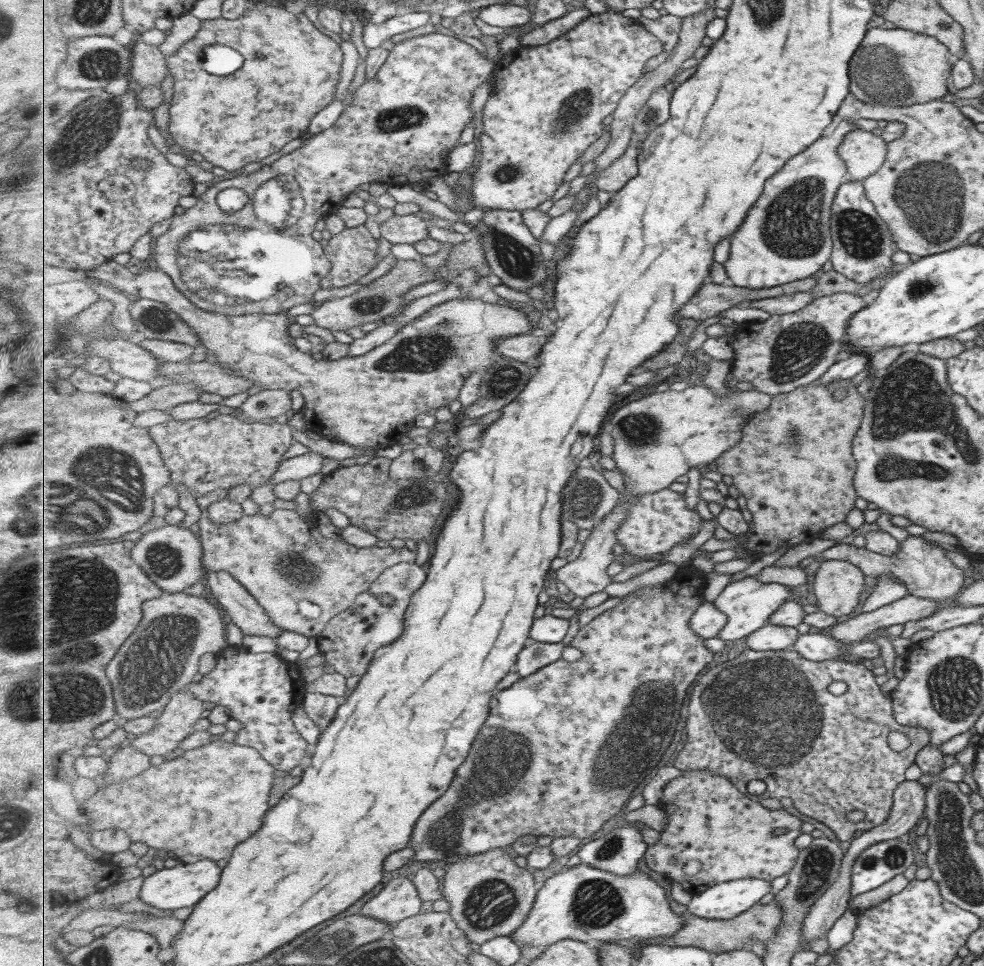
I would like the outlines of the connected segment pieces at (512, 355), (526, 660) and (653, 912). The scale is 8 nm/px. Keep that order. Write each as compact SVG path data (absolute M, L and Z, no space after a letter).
M530 332L500 339L497 342L497 349L504 357L534 366L538 364L538 356L544 352L543 348L548 341L548 337L534 336Z
M537 641L531 644L521 652L518 661L518 672L523 677L529 677L543 668L562 660L564 650L566 650L564 642L547 643Z
M584 862L572 868L564 868L545 882L538 893L537 903L526 924L511 937L514 942L526 950L530 944L552 947L553 944L566 939L599 943L601 941L630 940L630 938L672 937L677 936L686 925L687 918L684 914L672 910L666 890L644 872L637 870L633 874L614 874L602 868L594 868L593 864Z

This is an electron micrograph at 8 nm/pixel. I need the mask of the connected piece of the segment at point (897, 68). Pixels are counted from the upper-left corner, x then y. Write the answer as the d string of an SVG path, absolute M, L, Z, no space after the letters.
M873 27L866 31L864 41L862 52L850 64L850 80L854 80L850 93L860 102L904 107L940 100L948 93L949 50L938 39L901 28Z

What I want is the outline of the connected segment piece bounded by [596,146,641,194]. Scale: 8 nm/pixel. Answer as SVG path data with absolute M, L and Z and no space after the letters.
M633 146L620 157L608 170L605 170L597 179L596 185L599 190L610 194L620 192L640 172L639 158L641 149Z

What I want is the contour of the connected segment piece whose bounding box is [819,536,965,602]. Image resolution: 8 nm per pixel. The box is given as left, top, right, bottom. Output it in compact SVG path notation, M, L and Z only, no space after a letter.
M908 536L900 544L898 553L894 552L892 557L871 552L866 547L856 547L847 543L836 543L820 553L819 556L824 558L824 561L842 560L850 562L850 564L857 565L865 576L872 576L872 578L878 578L882 574L890 576L902 586L906 586L908 595L916 597L948 602L961 591L964 585L965 573L946 557L945 549L930 543L930 541L925 541L921 536Z

